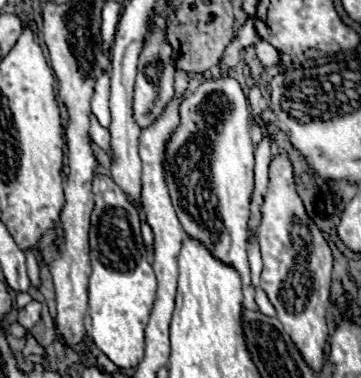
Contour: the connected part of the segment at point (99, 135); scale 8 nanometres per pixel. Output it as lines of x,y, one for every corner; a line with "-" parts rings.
92,117
92,127
90,127
90,135
92,135
92,141
112,159
112,147
110,147
110,133
100,127
100,123
96,123
96,117

